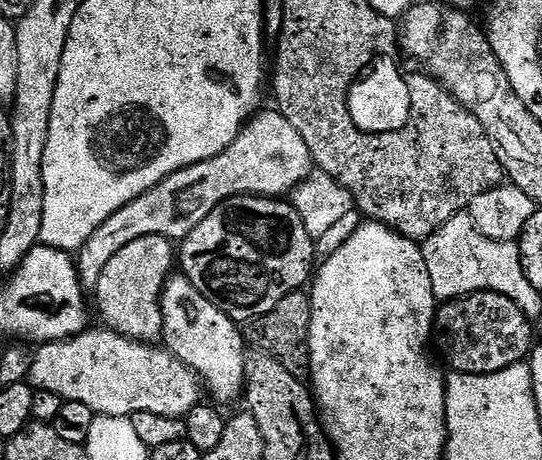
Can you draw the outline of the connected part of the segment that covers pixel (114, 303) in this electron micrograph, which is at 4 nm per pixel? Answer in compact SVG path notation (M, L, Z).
M139 237L139 241L131 241L124 249L119 249L111 261L107 261L107 269L103 269L103 277L99 277L99 285L95 288L97 307L105 318L104 326L123 337L133 339L136 343L156 344L163 336L163 315L161 313L161 294L169 276L175 271L175 247L163 237Z

